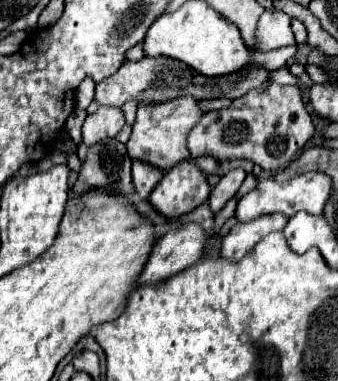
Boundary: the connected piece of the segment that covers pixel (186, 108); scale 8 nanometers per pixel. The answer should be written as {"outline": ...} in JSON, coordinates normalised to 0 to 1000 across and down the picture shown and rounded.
{"outline":[[[568,249],[509,260],[491,270],[467,270],[467,276],[414,276],[396,333],[391,333],[385,370],[373,381],[385,417],[444,428],[479,449],[497,449],[521,428],[562,417],[550,360],[574,339],[574,328],[592,318],[598,302],[604,302],[604,291],[592,281],[592,265],[574,260]]]}

